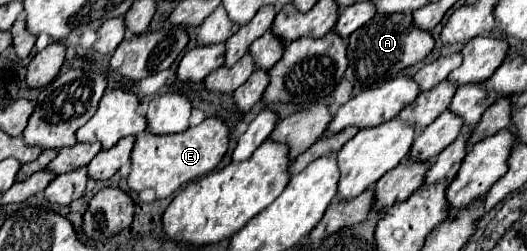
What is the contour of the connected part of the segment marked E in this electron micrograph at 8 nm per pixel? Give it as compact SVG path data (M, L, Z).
M209 117L203 123L173 135L149 135L145 130L135 136L131 151L131 173L127 177L129 189L133 193L141 193L143 189L155 189L157 199L165 199L173 195L181 185L211 173L223 159L227 147L229 129L223 121L215 117Z

